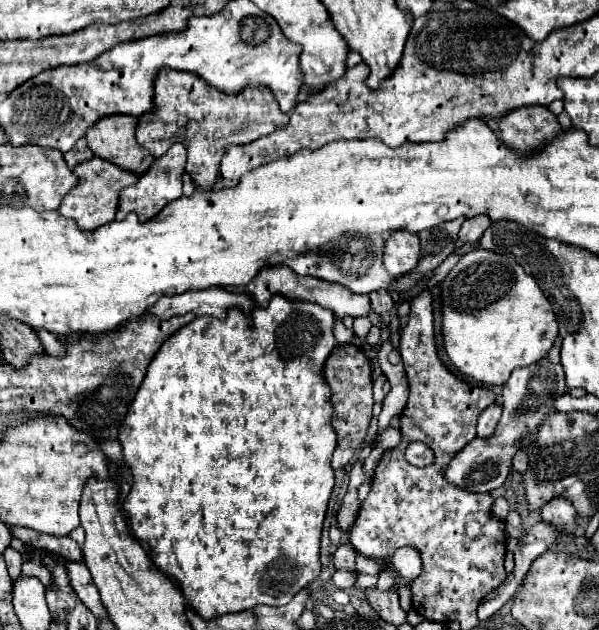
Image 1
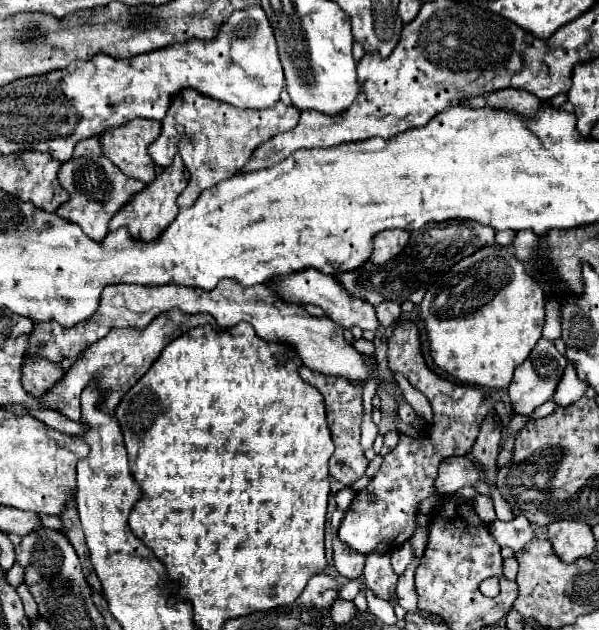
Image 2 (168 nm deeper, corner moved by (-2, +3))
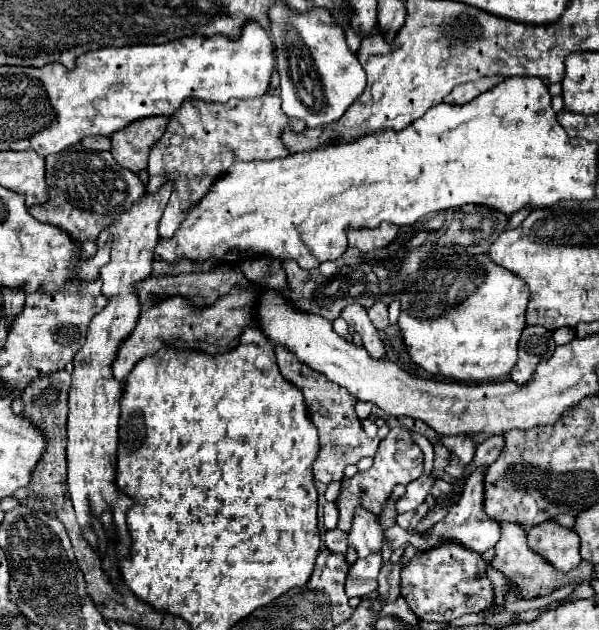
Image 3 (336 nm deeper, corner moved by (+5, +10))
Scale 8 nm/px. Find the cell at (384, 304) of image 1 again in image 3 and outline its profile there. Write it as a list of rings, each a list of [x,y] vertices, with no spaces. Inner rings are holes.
[[[375,303],[367,313],[369,313],[369,319],[373,321],[373,325],[377,329],[385,329],[389,325],[389,313],[387,313],[385,303]]]

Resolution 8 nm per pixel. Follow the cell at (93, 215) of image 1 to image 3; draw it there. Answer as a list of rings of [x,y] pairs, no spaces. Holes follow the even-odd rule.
[[[79,145],[47,157],[47,189],[49,201],[45,205],[33,205],[29,211],[37,221],[57,225],[71,237],[83,243],[83,251],[93,255],[97,251],[97,235],[103,227],[113,223],[121,213],[131,209],[135,201],[145,195],[145,185],[139,175],[121,167],[109,151],[89,151]]]

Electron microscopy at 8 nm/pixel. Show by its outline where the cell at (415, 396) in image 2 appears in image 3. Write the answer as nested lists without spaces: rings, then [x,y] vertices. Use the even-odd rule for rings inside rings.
[[[439,435],[441,443],[452,453],[457,455],[465,466],[472,463],[476,446],[472,439],[465,435],[442,436]]]

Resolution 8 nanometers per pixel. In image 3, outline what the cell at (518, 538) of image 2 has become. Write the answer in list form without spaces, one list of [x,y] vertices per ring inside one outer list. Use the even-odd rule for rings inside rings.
[[[473,469],[473,473],[469,475],[469,481],[465,481],[461,501],[459,501],[457,505],[451,505],[447,517],[445,517],[443,521],[439,521],[439,523],[431,529],[431,537],[429,537],[429,539],[423,539],[421,534],[409,534],[405,529],[395,523],[385,532],[385,538],[389,546],[393,550],[396,550],[404,544],[404,542],[409,541],[409,543],[415,545],[417,549],[427,551],[427,549],[439,545],[441,541],[453,539],[453,541],[457,541],[457,543],[461,543],[461,545],[465,545],[465,547],[469,547],[469,549],[473,549],[473,551],[477,551],[477,553],[485,553],[487,549],[491,549],[491,547],[499,541],[499,537],[501,537],[501,523],[499,523],[497,519],[489,517],[489,515],[485,513],[485,509],[483,509],[483,503],[485,503],[483,491],[485,491],[485,487],[481,485],[481,477],[485,477],[485,469]]]

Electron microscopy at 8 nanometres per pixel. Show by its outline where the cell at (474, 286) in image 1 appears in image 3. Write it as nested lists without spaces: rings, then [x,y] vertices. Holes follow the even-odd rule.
[[[485,255],[485,257],[459,257],[457,261],[453,261],[449,265],[441,265],[441,269],[429,269],[423,275],[423,279],[419,279],[417,287],[401,297],[399,327],[403,331],[403,339],[409,349],[411,359],[417,365],[421,365],[427,373],[443,375],[443,377],[451,377],[451,379],[461,379],[461,381],[503,381],[505,377],[509,377],[509,371],[513,369],[513,365],[517,361],[517,343],[521,339],[525,325],[527,325],[525,323],[527,303],[529,303],[529,287],[525,287],[525,283],[521,283],[521,277],[517,277],[515,273],[509,273],[509,269],[501,269],[501,265],[489,261],[489,255]]]

